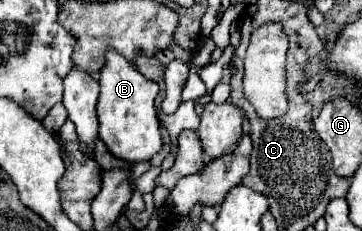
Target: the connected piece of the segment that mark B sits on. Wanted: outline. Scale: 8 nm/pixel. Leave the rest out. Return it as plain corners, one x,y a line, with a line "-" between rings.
108,50
106,62
100,70
100,98
98,98
98,120
100,120
100,140
108,150
130,164
150,160
162,148
162,136
158,128
154,98
160,92
160,86
144,78
136,66
122,58
122,54

